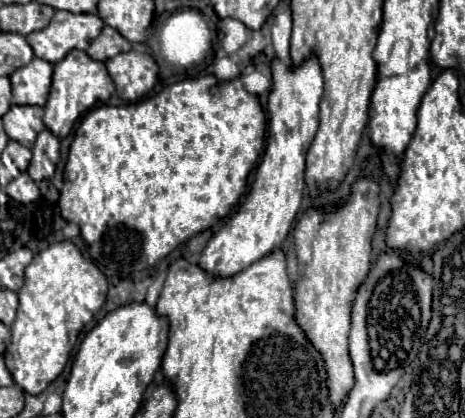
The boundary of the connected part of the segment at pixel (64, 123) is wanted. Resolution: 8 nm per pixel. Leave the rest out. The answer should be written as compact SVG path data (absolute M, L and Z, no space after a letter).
M72 49L62 61L54 65L54 77L52 77L52 91L48 97L48 103L44 107L44 125L56 135L66 137L74 123L92 107L98 107L110 99L114 93L114 83L106 71L106 65L102 61L94 61L88 57L86 51Z

